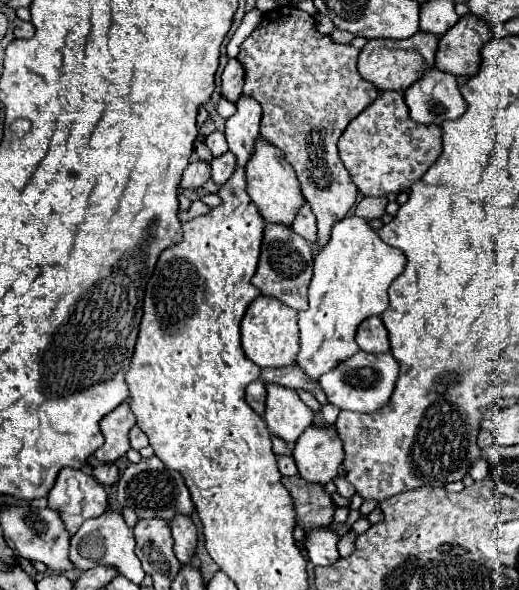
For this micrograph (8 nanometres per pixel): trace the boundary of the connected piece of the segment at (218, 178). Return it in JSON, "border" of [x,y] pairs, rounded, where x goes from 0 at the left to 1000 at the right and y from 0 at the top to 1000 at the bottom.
{"border":[[[437,256],[437,259],[422,263],[422,266],[414,266],[403,280],[407,280],[407,303],[410,303],[418,314],[426,314],[426,310],[434,310],[434,307],[445,300],[445,293],[453,290],[453,266]]]}

